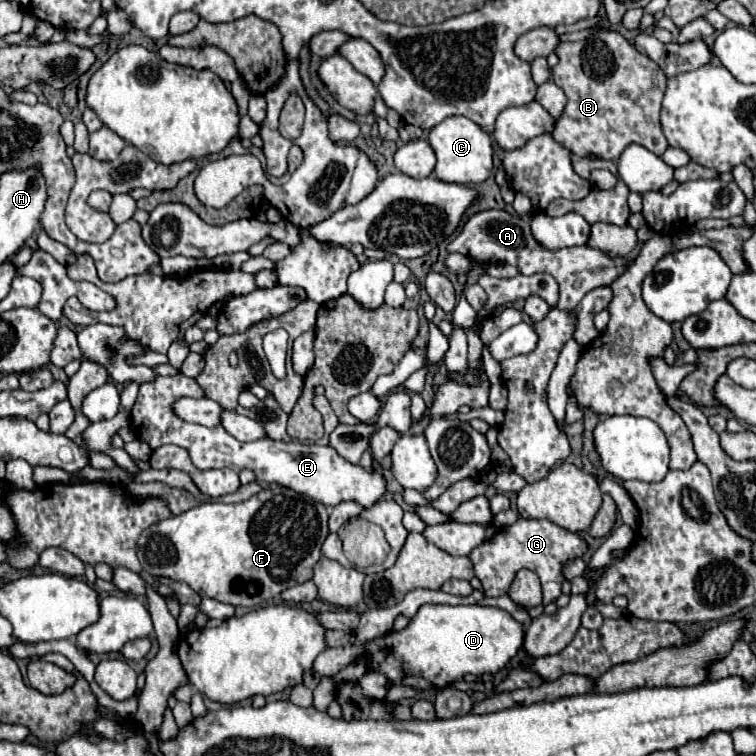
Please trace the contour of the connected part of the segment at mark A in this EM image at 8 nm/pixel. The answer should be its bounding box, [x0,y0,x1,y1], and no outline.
[447,209,629,313]

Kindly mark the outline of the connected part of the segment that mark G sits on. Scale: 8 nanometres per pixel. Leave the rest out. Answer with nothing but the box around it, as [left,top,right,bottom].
[469,519,587,603]

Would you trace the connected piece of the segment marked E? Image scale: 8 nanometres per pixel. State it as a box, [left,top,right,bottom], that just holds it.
[129,373,387,507]

